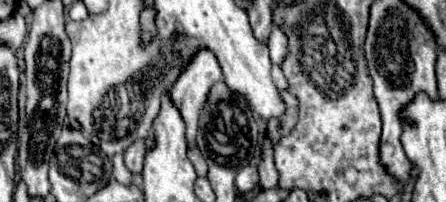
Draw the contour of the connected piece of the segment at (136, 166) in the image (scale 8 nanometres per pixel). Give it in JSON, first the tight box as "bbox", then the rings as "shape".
{"bbox":[124,135,154,173],"shape":[[[150,135],[148,139],[138,139],[136,143],[132,143],[132,147],[128,147],[126,153],[124,153],[126,167],[128,167],[132,173],[140,173],[140,171],[142,171],[142,165],[144,165],[144,155],[146,155],[146,151],[150,151],[152,147],[154,147],[154,135]]]}

